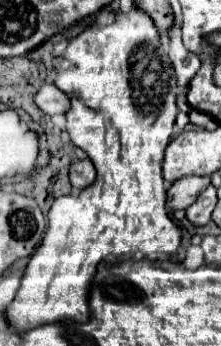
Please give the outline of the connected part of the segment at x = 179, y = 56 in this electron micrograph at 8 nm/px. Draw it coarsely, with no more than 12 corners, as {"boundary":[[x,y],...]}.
{"boundary":[[180,28],[170,30],[170,60],[186,90],[200,60],[184,48]]}

